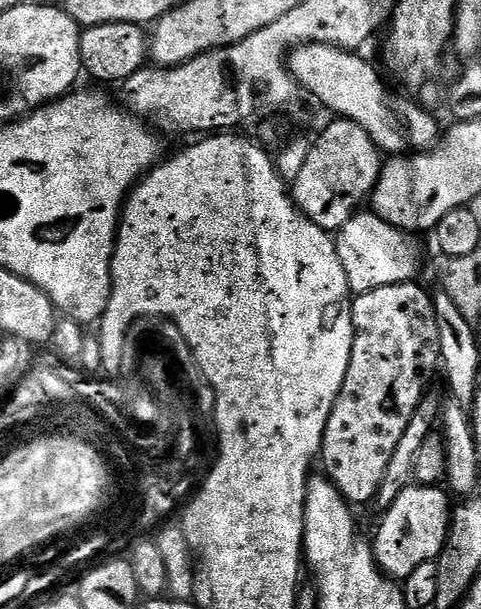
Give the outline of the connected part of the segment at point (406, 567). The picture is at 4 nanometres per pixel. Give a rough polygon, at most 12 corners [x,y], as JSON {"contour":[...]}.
{"contour":[[410,485],[380,516],[377,566],[404,581],[441,554],[450,496]]}

